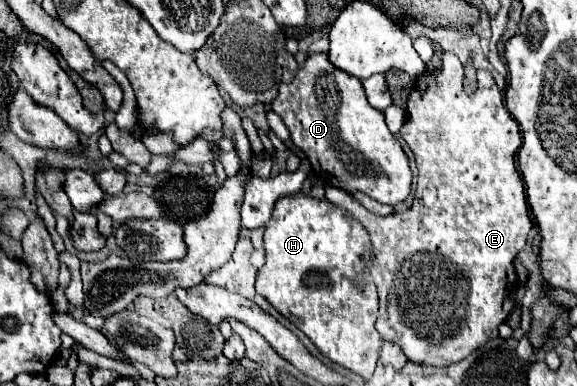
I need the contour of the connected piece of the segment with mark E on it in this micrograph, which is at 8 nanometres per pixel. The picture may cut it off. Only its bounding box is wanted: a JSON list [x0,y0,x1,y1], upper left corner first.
[326,52,534,366]

